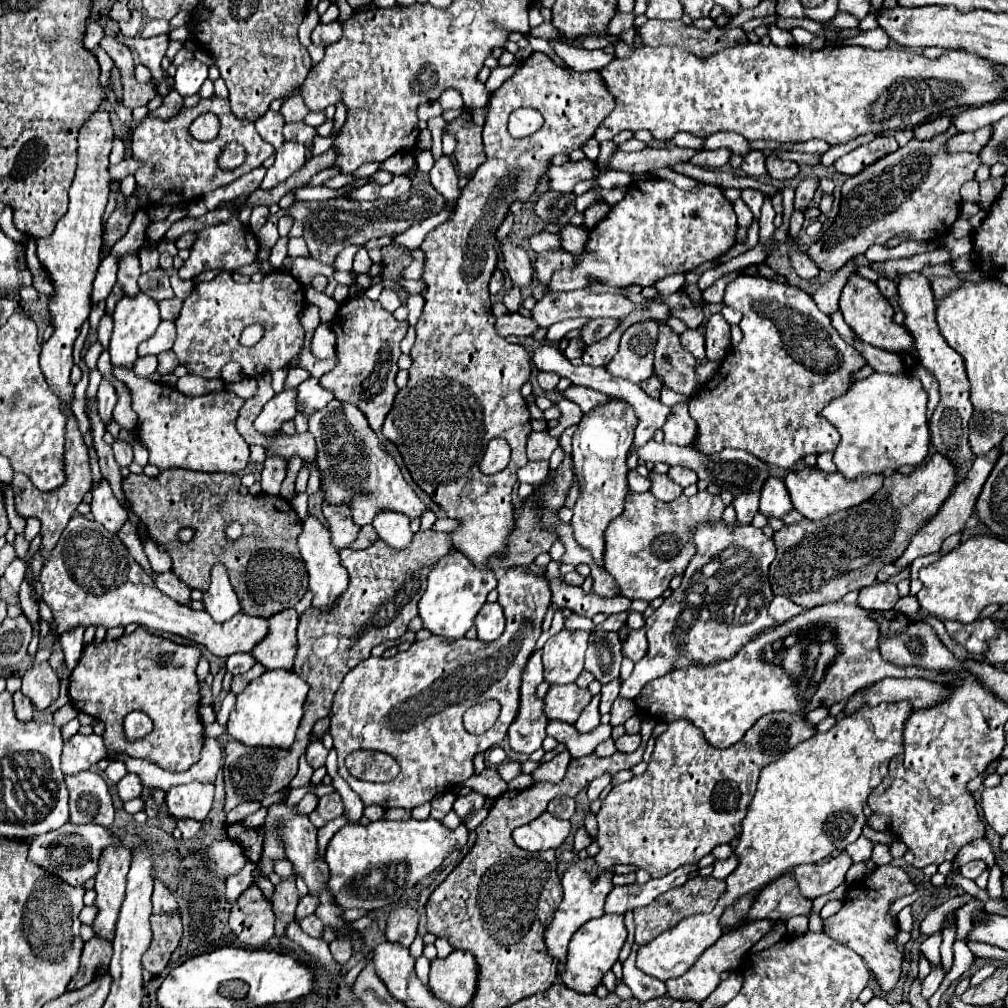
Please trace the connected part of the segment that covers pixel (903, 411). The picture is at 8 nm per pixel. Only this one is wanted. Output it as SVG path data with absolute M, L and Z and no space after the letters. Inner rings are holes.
M872 374L864 380L856 380L844 396L834 398L822 410L842 436L834 452L838 472L846 478L860 478L922 464L930 444L926 402L928 396L920 380L908 374Z

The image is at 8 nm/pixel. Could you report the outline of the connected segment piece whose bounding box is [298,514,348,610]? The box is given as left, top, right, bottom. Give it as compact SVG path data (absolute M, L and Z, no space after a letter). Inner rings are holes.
M312 514L306 516L306 520L302 520L302 534L298 536L298 550L306 562L306 570L308 570L308 586L314 594L314 602L312 606L316 608L328 608L346 588L348 588L348 572L340 562L340 554L338 550L332 546L330 542L330 532L328 528Z

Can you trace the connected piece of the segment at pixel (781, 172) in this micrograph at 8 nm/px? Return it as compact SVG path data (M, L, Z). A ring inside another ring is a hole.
M776 156L766 158L766 168L768 168L768 174L776 180L794 178L798 174L798 164L796 162L782 162Z

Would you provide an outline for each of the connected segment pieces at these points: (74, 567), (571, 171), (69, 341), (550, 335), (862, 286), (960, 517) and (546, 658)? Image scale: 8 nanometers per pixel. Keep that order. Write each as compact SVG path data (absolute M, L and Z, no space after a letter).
M74 516L68 522L58 544L50 552L50 558L46 558L42 566L40 584L42 598L54 614L58 634L72 632L76 626L104 626L110 630L116 626L140 624L152 630L180 634L194 644L206 646L214 656L228 658L236 652L250 652L268 630L268 622L264 618L256 618L246 612L218 624L208 612L196 612L172 598L166 598L142 566L128 554L120 538L102 530L98 522L86 516Z
M580 160L580 162L566 162L564 166L550 166L548 178L550 178L550 188L556 192L572 194L574 186L582 180L594 178L596 162L592 160Z
M100 108L94 118L90 118L78 134L78 170L70 188L70 206L68 212L56 224L56 230L48 238L38 240L38 258L42 266L52 276L52 286L56 290L50 312L54 334L48 342L42 344L40 366L46 376L46 382L54 394L58 394L62 402L62 414L72 418L72 402L74 402L74 384L70 382L70 370L74 366L72 346L80 332L82 322L90 314L90 290L96 270L100 266L100 250L102 250L102 222L104 210L110 194L110 176L108 176L108 154L112 150L114 130L110 124L110 116Z
M580 317L575 319L567 319L553 324L547 329L546 340L548 342L559 342L566 333L571 330L579 329L587 324L591 319Z
M852 274L850 280L846 282L844 290L842 290L842 298L840 298L840 310L844 314L846 324L858 334L858 338L862 338L864 342L872 344L872 346L882 346L882 350L894 350L896 354L904 354L904 352L914 352L914 338L910 336L910 332L894 322L894 310L890 306L890 302L880 294L878 286L858 274Z
M998 448L990 450L986 456L976 456L976 460L974 460L974 464L972 464L972 468L970 468L970 472L968 472L968 480L962 482L962 484L954 490L954 494L942 504L940 512L938 512L926 526L922 526L922 530L920 530L920 532L912 538L912 542L908 544L908 548L906 548L906 552L902 554L902 558L896 560L896 566L906 566L906 564L910 564L912 560L916 560L918 556L928 556L928 554L940 552L942 542L944 542L948 536L952 536L952 534L956 534L956 532L960 532L960 530L964 528L966 520L968 520L968 518L972 516L972 512L974 512L974 504L976 504L976 500L978 500L978 494L980 494L980 490L982 490L982 486L984 486L988 474L990 474L994 462L998 460L998 456L1000 456L1000 450L998 450Z
M562 630L542 648L544 680L548 684L572 684L584 670L584 654L590 632Z

